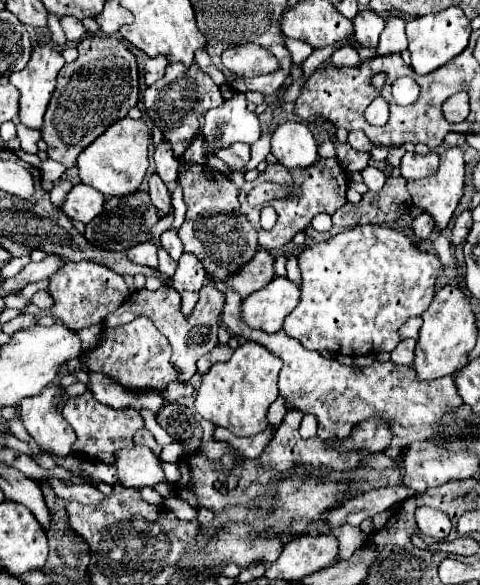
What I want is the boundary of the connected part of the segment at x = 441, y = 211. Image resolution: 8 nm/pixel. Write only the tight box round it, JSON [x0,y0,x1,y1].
[408,148,464,230]

